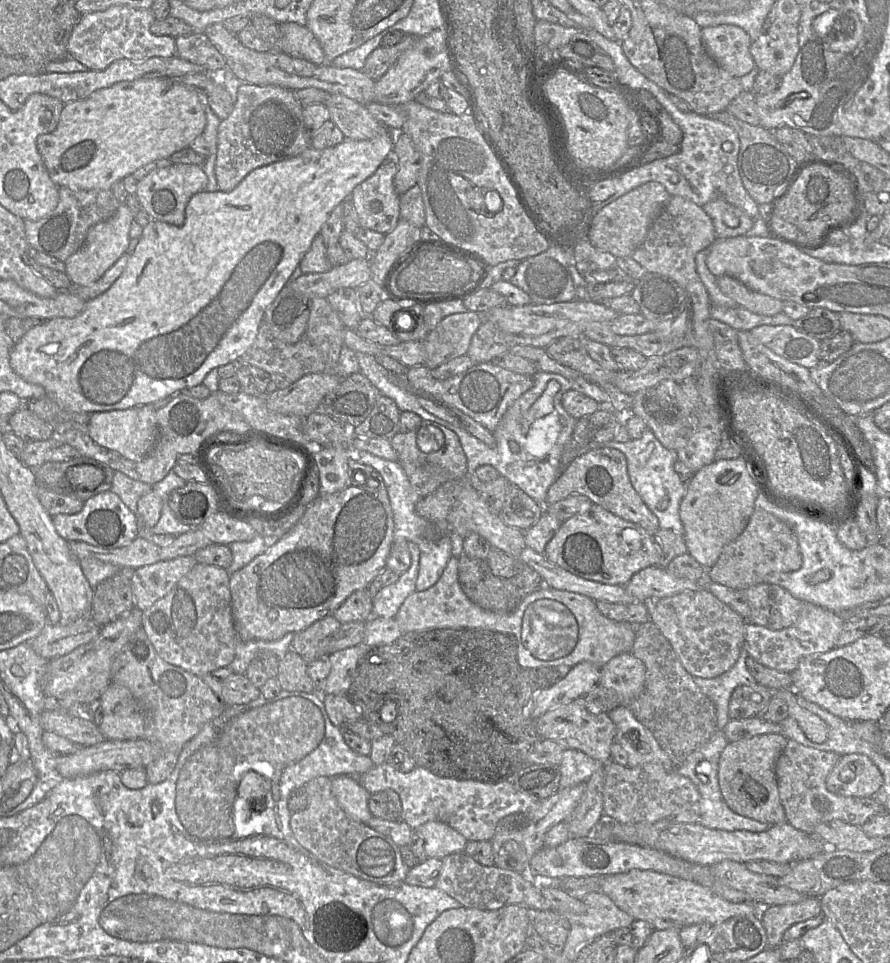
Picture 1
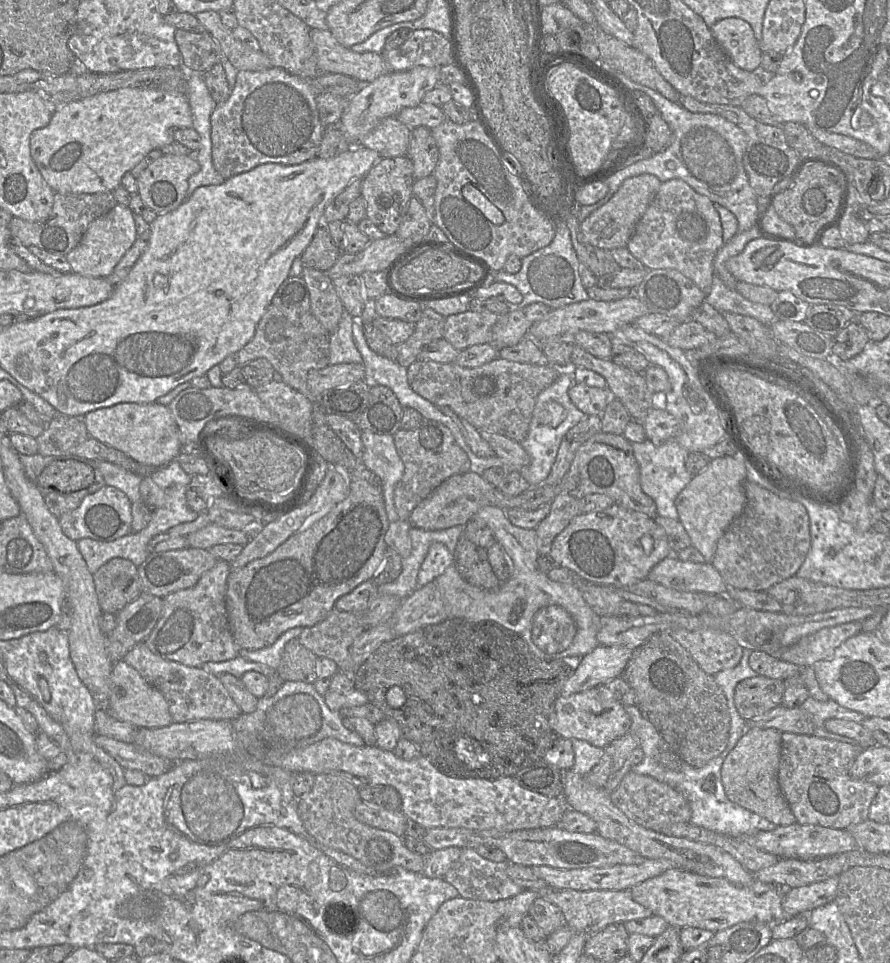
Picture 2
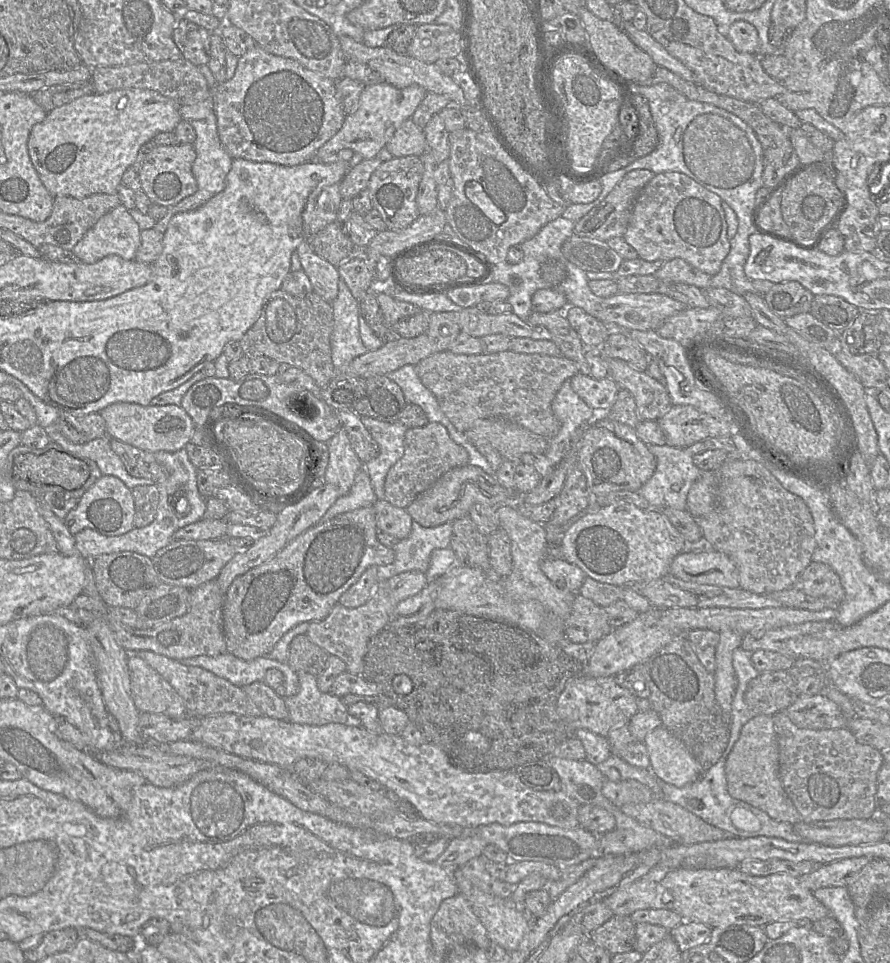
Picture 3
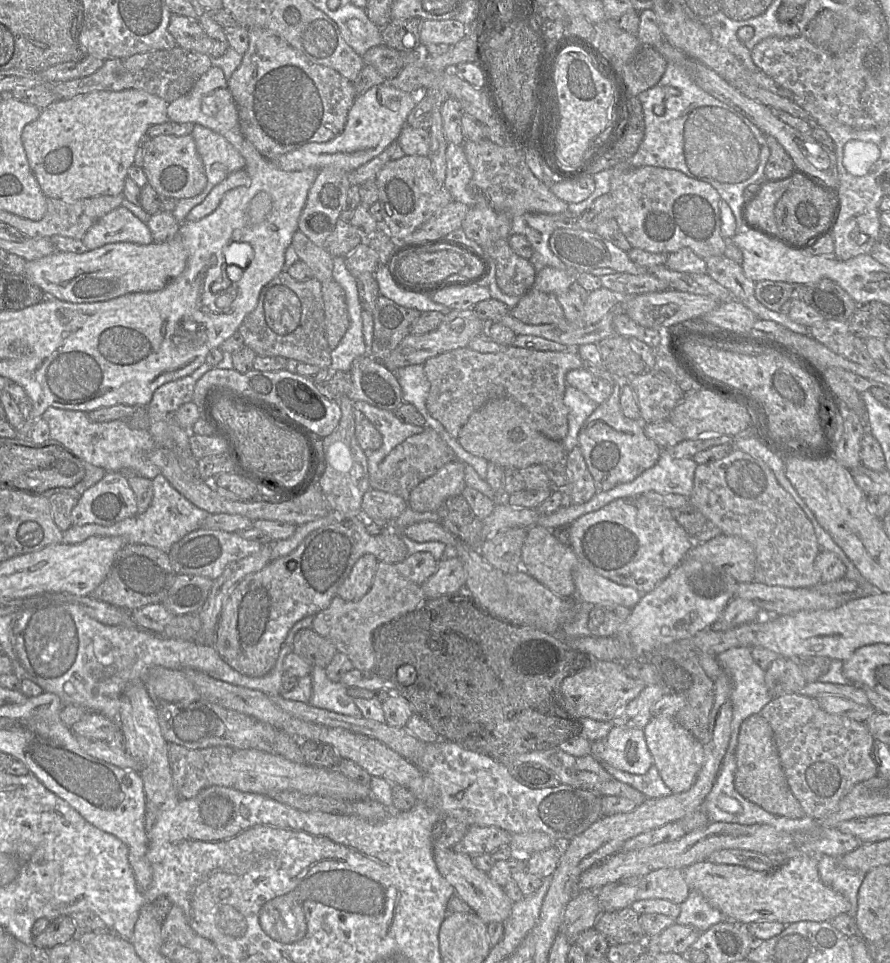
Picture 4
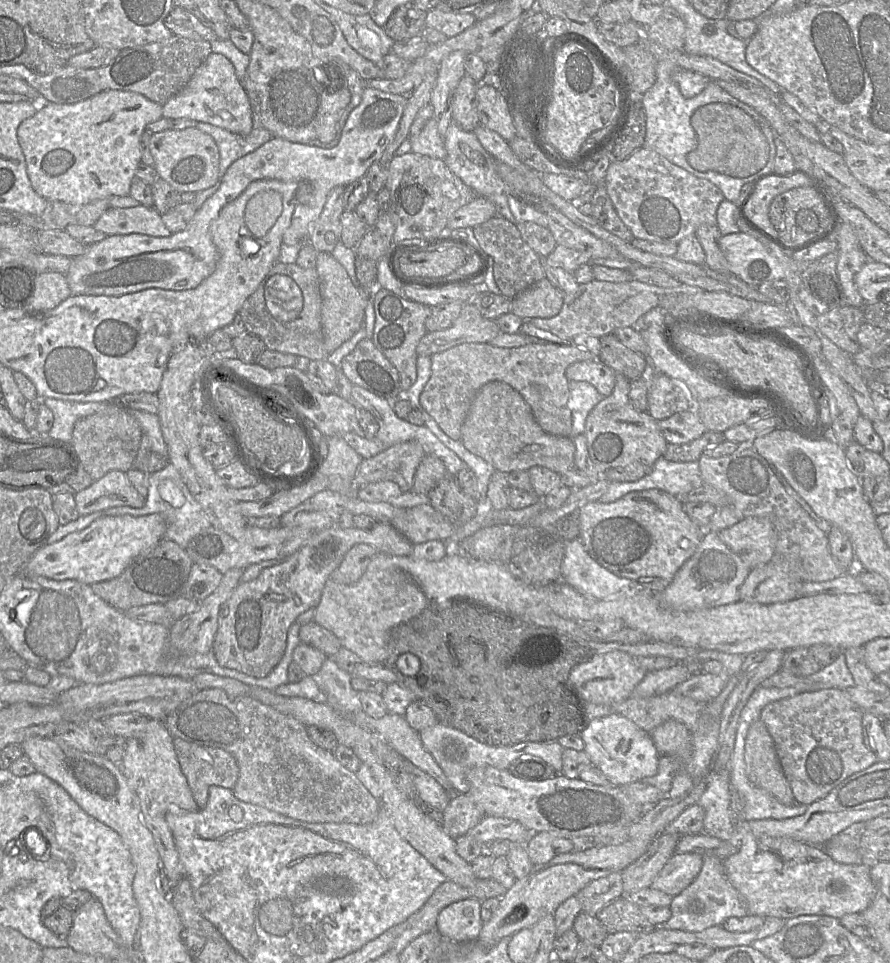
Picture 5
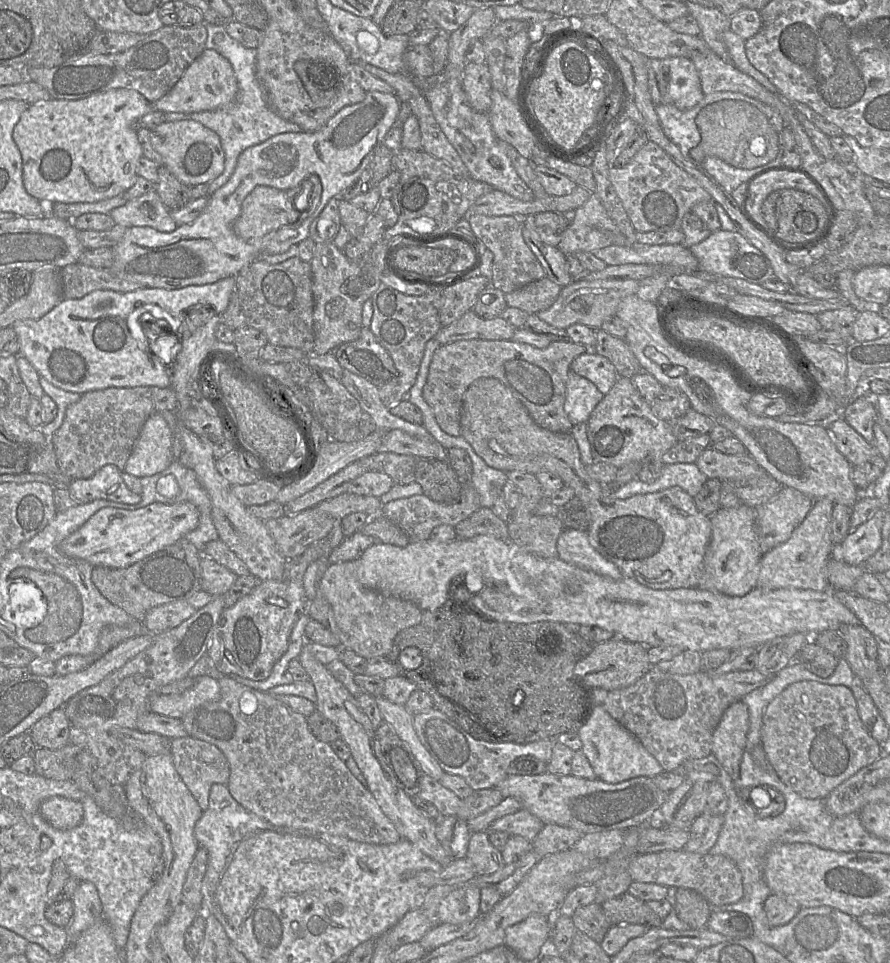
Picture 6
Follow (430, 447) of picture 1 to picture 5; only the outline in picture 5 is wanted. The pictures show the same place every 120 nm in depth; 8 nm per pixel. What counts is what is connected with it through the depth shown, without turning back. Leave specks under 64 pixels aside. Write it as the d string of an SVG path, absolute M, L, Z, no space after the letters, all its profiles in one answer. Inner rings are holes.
M408 441L395 444L371 458L363 459L354 477L355 496L362 486L379 481L395 482L402 492L412 491L414 475L425 455L426 453L420 443Z

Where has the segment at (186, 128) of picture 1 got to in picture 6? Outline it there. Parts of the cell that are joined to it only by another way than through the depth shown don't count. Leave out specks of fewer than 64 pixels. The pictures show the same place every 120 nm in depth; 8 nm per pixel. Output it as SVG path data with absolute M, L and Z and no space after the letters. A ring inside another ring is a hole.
M114 89L78 100L50 99L28 106L13 129L13 139L22 157L25 190L42 203L95 203L122 196L137 179L137 166L143 157L135 124L153 109L134 90Z

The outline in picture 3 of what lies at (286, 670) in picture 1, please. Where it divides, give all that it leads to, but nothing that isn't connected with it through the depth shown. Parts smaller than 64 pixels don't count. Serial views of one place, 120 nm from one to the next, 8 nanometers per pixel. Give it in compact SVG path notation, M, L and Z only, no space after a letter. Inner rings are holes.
M306 634L295 636L289 647L287 664L295 672L320 675L327 666L328 652L313 643Z

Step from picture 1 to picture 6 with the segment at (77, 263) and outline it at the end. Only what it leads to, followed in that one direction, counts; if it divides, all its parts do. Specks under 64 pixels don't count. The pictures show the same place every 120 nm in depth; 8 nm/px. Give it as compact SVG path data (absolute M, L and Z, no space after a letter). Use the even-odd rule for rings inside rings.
M155 188L137 199L127 201L124 205L113 209L109 215L115 224L126 228L151 227L160 232L170 233L178 226Z

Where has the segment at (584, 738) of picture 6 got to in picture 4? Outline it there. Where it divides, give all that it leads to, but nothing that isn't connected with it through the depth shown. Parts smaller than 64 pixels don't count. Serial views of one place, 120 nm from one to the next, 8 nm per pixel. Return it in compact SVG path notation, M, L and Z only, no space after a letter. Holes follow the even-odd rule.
M613 726L604 739L591 744L591 752L601 763L635 775L643 775L653 766L653 758L647 747L643 729Z

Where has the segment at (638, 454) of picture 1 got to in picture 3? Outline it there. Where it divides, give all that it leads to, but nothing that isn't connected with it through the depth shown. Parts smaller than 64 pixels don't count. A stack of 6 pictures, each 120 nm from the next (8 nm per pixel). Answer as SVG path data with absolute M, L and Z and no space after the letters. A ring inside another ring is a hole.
M648 445L648 449L656 457L657 466L651 478L639 489L638 493L649 502L653 509L685 510L688 492L702 472L693 463L693 455L688 452L688 449L667 445Z

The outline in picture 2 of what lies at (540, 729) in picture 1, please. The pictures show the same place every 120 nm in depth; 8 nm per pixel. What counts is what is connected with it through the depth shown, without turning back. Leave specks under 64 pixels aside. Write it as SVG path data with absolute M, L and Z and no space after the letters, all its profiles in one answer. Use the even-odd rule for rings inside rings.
M598 686L569 696L559 695L549 715L549 726L559 737L580 739L604 749L629 731L630 717L625 706L604 687Z

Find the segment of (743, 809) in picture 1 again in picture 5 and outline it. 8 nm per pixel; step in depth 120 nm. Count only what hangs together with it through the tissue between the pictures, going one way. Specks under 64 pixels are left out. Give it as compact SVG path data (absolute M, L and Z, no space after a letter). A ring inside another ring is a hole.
M760 719L749 727L744 761L746 775L755 786L766 790L784 805L797 803L777 756L774 741Z

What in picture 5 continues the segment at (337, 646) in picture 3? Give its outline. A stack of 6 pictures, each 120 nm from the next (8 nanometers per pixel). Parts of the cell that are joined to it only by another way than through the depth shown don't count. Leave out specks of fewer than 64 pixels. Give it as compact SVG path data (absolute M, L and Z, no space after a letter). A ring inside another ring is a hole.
M376 553L357 582L345 585L331 578L326 581L314 621L332 632L341 646L355 653L362 662L383 663L390 630L417 616L429 603L419 584L393 563L392 555Z

